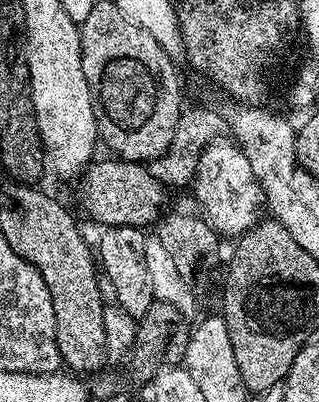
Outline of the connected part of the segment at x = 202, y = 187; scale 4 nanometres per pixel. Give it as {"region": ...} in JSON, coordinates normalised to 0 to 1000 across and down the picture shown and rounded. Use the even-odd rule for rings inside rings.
{"region":[[[683,346],[655,356],[627,381],[605,448],[605,488],[636,520],[652,555],[690,592],[746,595],[784,575],[828,527],[824,478],[768,396],[762,373],[724,346]]]}

